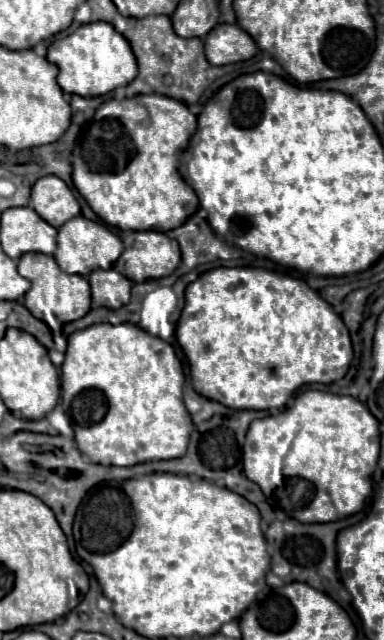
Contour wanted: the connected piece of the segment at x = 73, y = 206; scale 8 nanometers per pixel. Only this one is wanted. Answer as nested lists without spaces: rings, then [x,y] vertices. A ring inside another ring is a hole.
[[[48,175],[38,179],[32,187],[30,207],[42,215],[52,227],[60,227],[68,219],[80,213],[80,205],[70,191],[70,187],[56,175]]]

